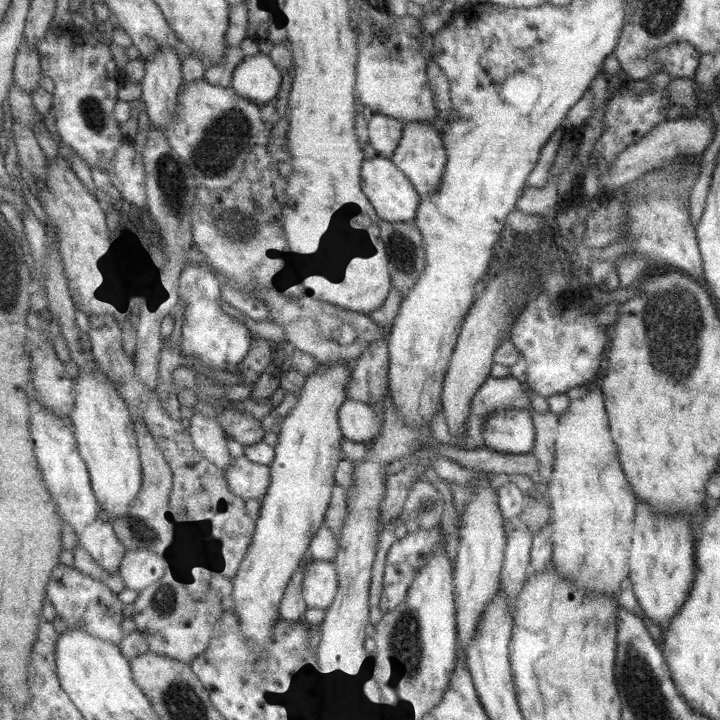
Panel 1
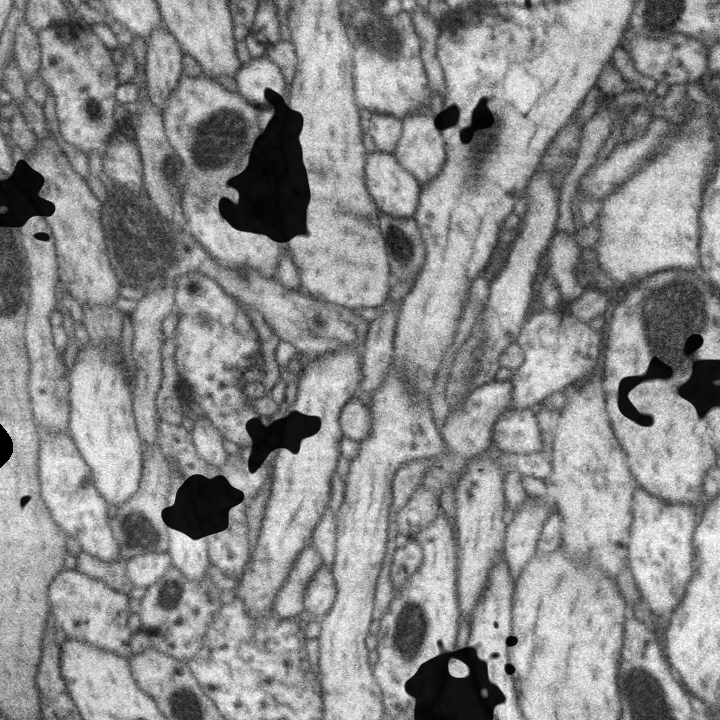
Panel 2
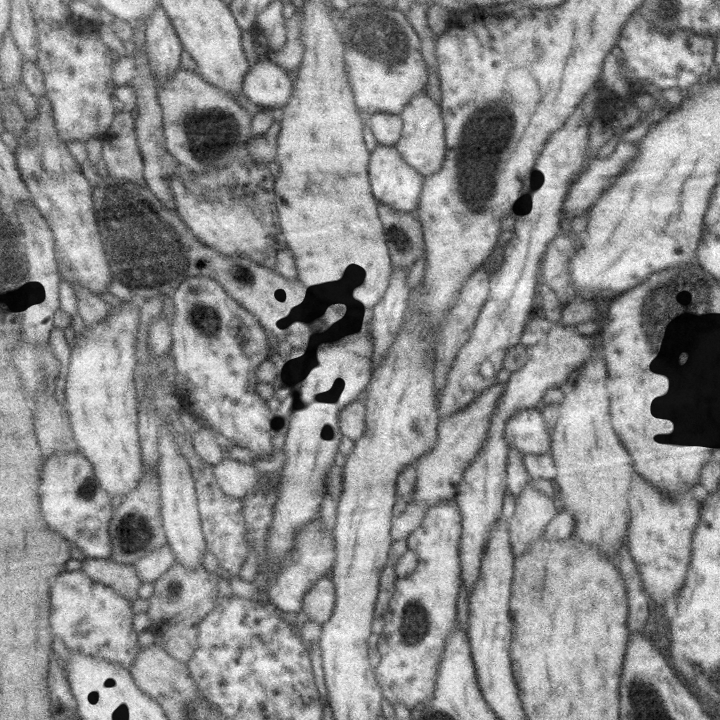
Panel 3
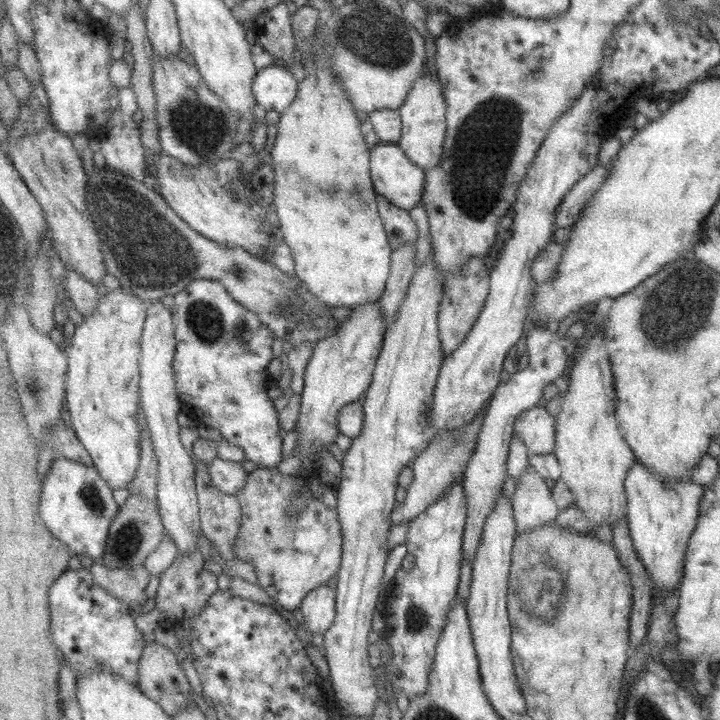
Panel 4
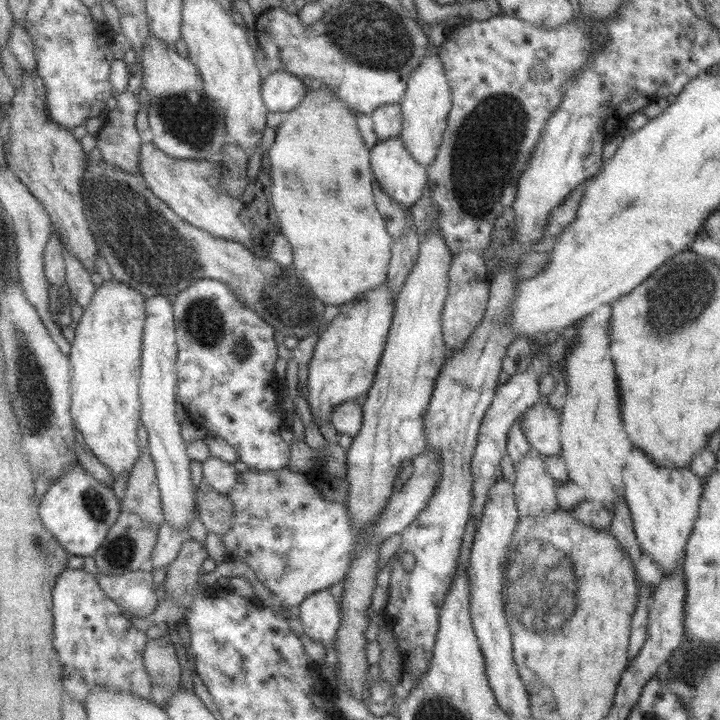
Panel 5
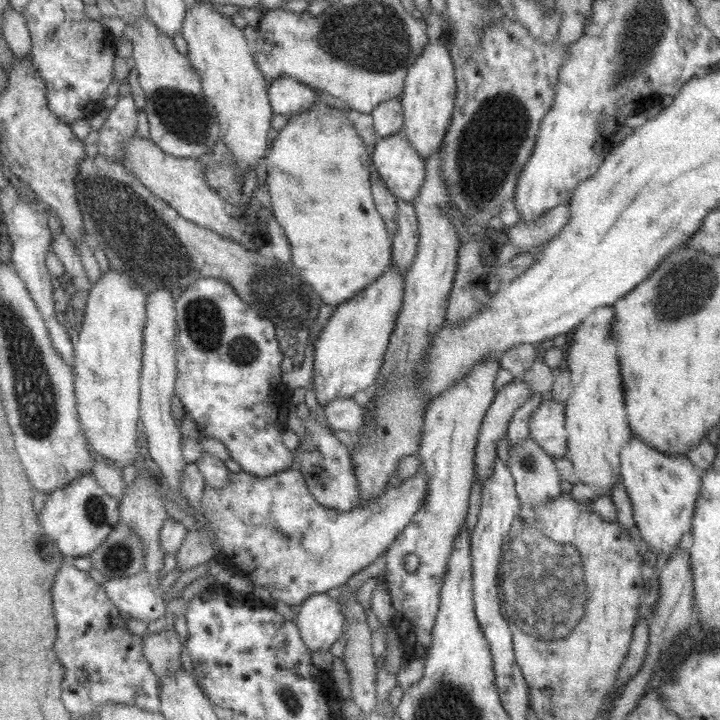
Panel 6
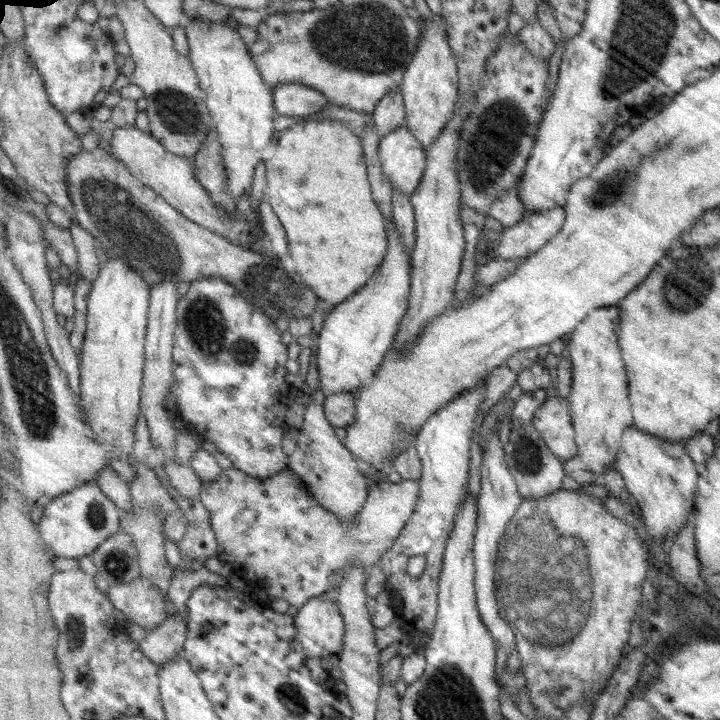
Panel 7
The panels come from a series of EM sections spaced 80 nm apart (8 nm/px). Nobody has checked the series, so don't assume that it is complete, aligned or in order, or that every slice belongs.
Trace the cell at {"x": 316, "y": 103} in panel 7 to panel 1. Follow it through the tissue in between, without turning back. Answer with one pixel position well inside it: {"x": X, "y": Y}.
{"x": 257, "y": 78}

